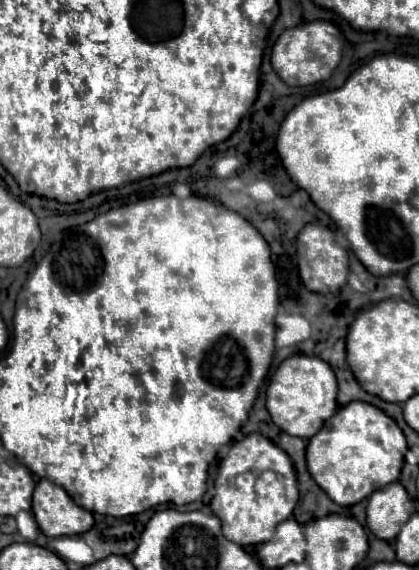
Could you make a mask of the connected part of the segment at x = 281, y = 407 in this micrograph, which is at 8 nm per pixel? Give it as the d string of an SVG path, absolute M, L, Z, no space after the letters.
M295 354L283 360L267 386L267 410L273 422L291 436L311 438L337 410L337 378L321 358Z

